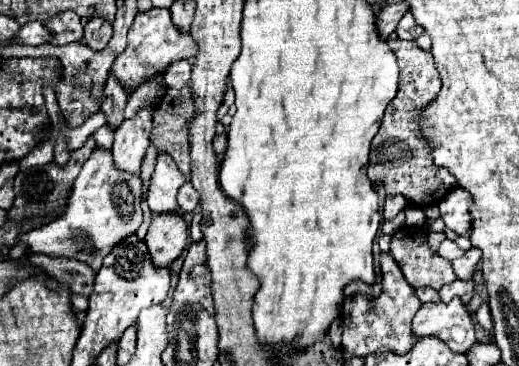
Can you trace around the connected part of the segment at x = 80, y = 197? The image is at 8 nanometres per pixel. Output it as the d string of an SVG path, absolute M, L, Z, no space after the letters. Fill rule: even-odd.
M95 148L73 184L65 214L47 226L21 234L19 240L25 242L31 252L73 258L85 262L87 266L91 266L91 270L99 272L103 258L115 248L115 244L135 234L137 228L141 226L143 214L139 202L141 202L141 178L117 170L113 166L113 156L109 154L109 150Z

